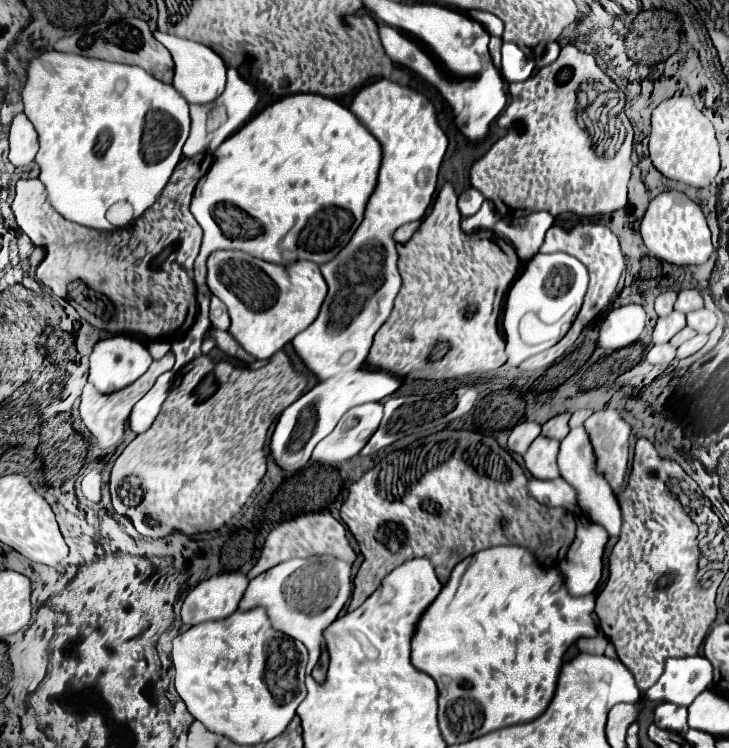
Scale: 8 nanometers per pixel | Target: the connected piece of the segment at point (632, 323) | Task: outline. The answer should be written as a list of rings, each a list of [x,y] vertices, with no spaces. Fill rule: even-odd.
[[[628,304],[610,310],[600,324],[598,346],[604,348],[606,352],[616,352],[624,346],[638,342],[644,332],[644,322],[646,312],[638,304]]]

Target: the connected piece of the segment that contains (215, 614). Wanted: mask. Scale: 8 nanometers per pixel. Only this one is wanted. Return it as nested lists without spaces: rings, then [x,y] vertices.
[[[236,572],[228,574],[228,578],[220,574],[200,582],[184,600],[182,622],[186,626],[196,626],[200,622],[228,618],[236,612],[246,586],[248,578]]]

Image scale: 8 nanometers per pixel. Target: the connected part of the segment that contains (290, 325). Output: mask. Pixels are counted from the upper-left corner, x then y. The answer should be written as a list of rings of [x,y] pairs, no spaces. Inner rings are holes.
[[[218,250],[210,254],[208,286],[228,308],[232,322],[228,332],[248,354],[260,360],[268,360],[298,332],[308,328],[316,320],[320,304],[326,296],[326,282],[316,264],[292,262],[280,266],[234,250]],[[228,264],[232,272],[228,272]]]

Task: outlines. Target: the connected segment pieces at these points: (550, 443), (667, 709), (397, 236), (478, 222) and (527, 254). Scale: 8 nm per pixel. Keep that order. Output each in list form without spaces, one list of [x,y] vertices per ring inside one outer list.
[[[538,436],[528,452],[524,454],[524,464],[526,470],[538,478],[538,480],[554,480],[558,478],[558,466],[556,466],[556,456],[558,456],[558,440]]]
[[[660,704],[656,710],[654,710],[654,722],[656,726],[664,728],[664,730],[672,730],[672,732],[686,732],[688,730],[688,724],[686,724],[686,708],[684,706],[678,706],[678,704]]]
[[[416,222],[416,224],[406,224],[406,226],[400,226],[396,232],[394,232],[394,240],[396,242],[406,242],[414,232],[416,232],[416,228],[420,226],[420,222]]]
[[[486,200],[486,204],[480,208],[480,212],[476,216],[464,218],[462,220],[462,230],[464,232],[476,232],[476,230],[488,230],[496,224],[498,220],[498,212],[494,208],[494,204],[490,200]]]
[[[534,212],[530,216],[514,218],[514,220],[500,220],[494,232],[514,248],[520,260],[530,260],[538,254],[546,230],[552,226],[554,218],[548,212]]]

